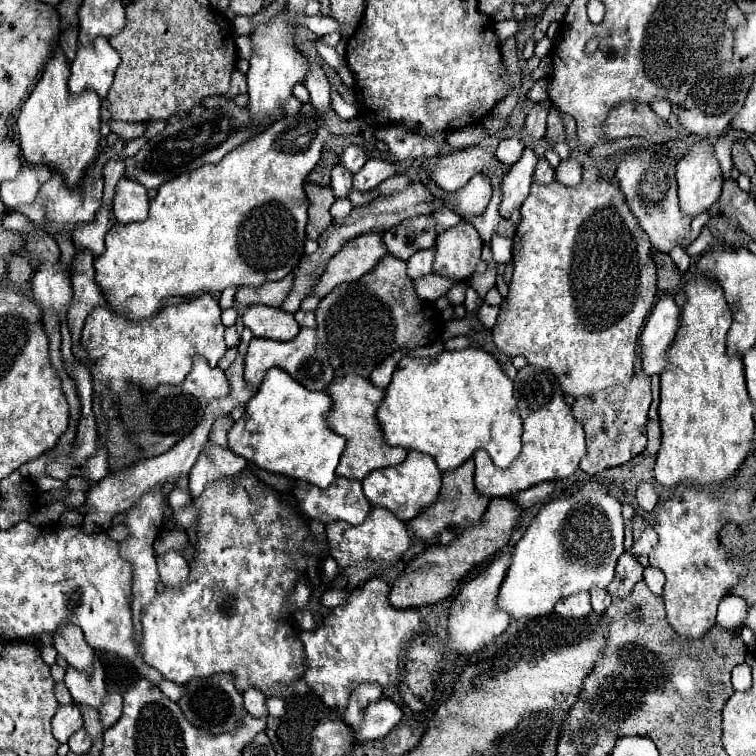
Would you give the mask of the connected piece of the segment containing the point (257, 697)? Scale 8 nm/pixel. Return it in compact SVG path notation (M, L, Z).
M248 688L246 692L242 692L244 696L244 706L250 714L254 716L266 716L266 696L262 692L258 692L258 688Z

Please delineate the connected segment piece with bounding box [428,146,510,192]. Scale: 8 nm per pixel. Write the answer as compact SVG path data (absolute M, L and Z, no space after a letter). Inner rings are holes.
M472 146L464 150L454 150L448 156L440 156L440 160L432 160L428 166L428 176L442 190L454 192L462 188L478 172L486 176L494 176L494 174L500 176L508 168L510 168L508 164L502 164L482 146Z

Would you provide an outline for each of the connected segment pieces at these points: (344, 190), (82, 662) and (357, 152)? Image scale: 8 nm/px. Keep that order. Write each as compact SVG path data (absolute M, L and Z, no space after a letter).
M338 162L332 168L332 190L334 190L334 196L336 198L344 198L344 196L348 196L350 188L352 188L352 174L346 172L346 168L342 168L342 164Z
M72 624L62 626L54 634L54 648L72 668L80 672L90 672L96 652L86 644L82 630L78 626L72 626Z
M350 144L348 148L344 148L344 152L342 152L342 156L340 156L340 162L342 162L352 174L356 174L356 172L364 166L364 162L366 162L368 158L370 158L368 148Z

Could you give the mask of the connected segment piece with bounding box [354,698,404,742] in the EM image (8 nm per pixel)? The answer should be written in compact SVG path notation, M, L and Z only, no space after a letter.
M382 698L374 704L370 704L364 712L364 722L356 732L356 738L358 742L366 742L366 740L376 740L376 738L382 738L386 736L400 720L404 718L404 712L402 708L388 700L388 698Z

